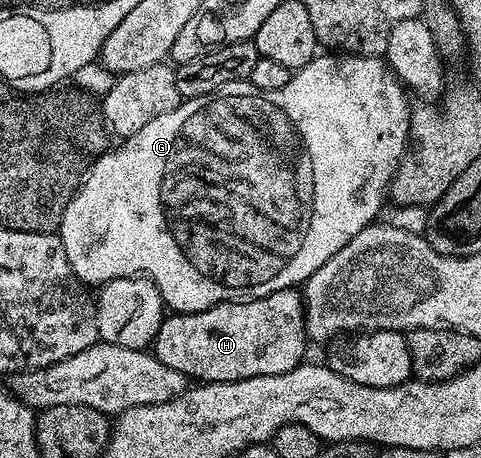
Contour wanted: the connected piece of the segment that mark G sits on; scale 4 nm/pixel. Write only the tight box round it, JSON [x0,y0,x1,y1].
[57,55,412,313]

